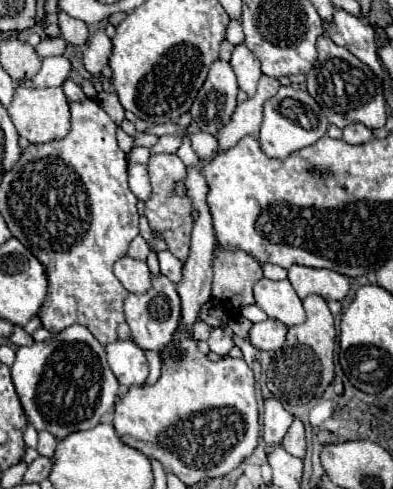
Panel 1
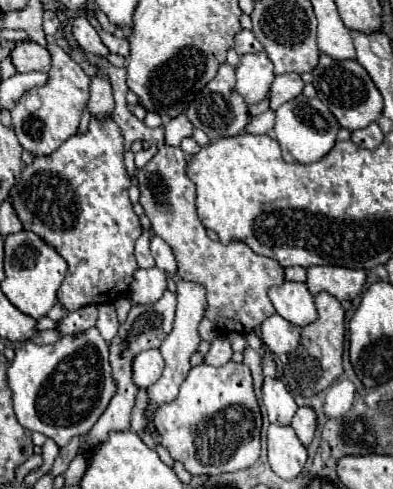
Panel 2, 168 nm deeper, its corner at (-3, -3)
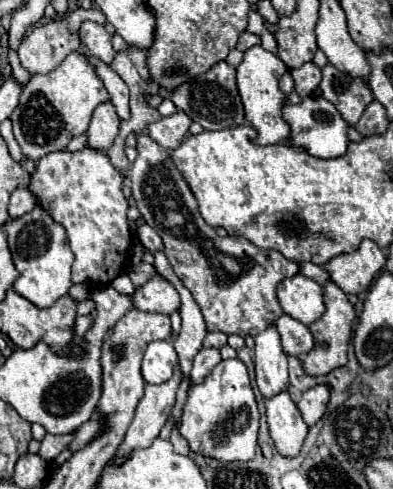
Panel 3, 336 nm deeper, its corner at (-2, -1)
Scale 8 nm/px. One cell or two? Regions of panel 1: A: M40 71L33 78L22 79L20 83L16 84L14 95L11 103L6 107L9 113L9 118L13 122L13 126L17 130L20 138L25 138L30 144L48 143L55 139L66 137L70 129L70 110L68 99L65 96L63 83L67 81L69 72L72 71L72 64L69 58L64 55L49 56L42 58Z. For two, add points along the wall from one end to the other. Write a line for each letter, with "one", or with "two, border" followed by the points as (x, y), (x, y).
A: two, border (19, 83), (31, 87), (61, 86)

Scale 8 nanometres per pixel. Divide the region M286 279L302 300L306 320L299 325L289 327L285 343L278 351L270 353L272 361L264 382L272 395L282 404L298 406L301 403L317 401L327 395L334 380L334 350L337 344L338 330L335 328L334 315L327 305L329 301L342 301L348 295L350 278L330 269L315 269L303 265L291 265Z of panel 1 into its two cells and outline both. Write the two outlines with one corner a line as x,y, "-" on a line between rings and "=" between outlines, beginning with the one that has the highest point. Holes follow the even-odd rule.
295,264
286,270
286,279
291,282
293,290
301,300
317,294
326,302
341,302
349,293
350,278
330,269
315,269
=
317,294
302,299
306,320
299,325
289,327
285,343
278,351
270,353
272,361
264,382
272,395
282,404
298,406
301,403
317,401
327,395
334,380
334,350
337,344
338,330
335,328
334,315
323,297

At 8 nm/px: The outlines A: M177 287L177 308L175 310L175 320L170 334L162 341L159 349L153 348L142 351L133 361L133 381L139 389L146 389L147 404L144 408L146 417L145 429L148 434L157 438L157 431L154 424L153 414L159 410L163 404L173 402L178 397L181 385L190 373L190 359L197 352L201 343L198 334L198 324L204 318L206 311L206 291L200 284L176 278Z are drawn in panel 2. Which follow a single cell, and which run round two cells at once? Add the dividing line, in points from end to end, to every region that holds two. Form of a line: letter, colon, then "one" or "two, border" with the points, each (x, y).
A: two, border (159, 349), (164, 362), (161, 375), (144, 388)

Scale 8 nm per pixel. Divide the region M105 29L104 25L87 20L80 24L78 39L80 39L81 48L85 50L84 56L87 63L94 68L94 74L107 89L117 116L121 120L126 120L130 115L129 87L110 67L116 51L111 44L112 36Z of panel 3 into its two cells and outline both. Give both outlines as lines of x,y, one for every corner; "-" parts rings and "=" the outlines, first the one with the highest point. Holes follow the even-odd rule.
87,20
80,24
78,39
85,52
91,53
105,64
111,65
116,51
111,44
112,36
105,29
104,25
=
84,52
84,56
88,64
94,68
94,74
99,77
99,80
103,82
109,98
113,106
115,106
115,111
117,116
121,120
126,120
129,118
129,87
125,85
125,81
119,77
117,72
114,72
110,65
105,64
93,56
93,54

